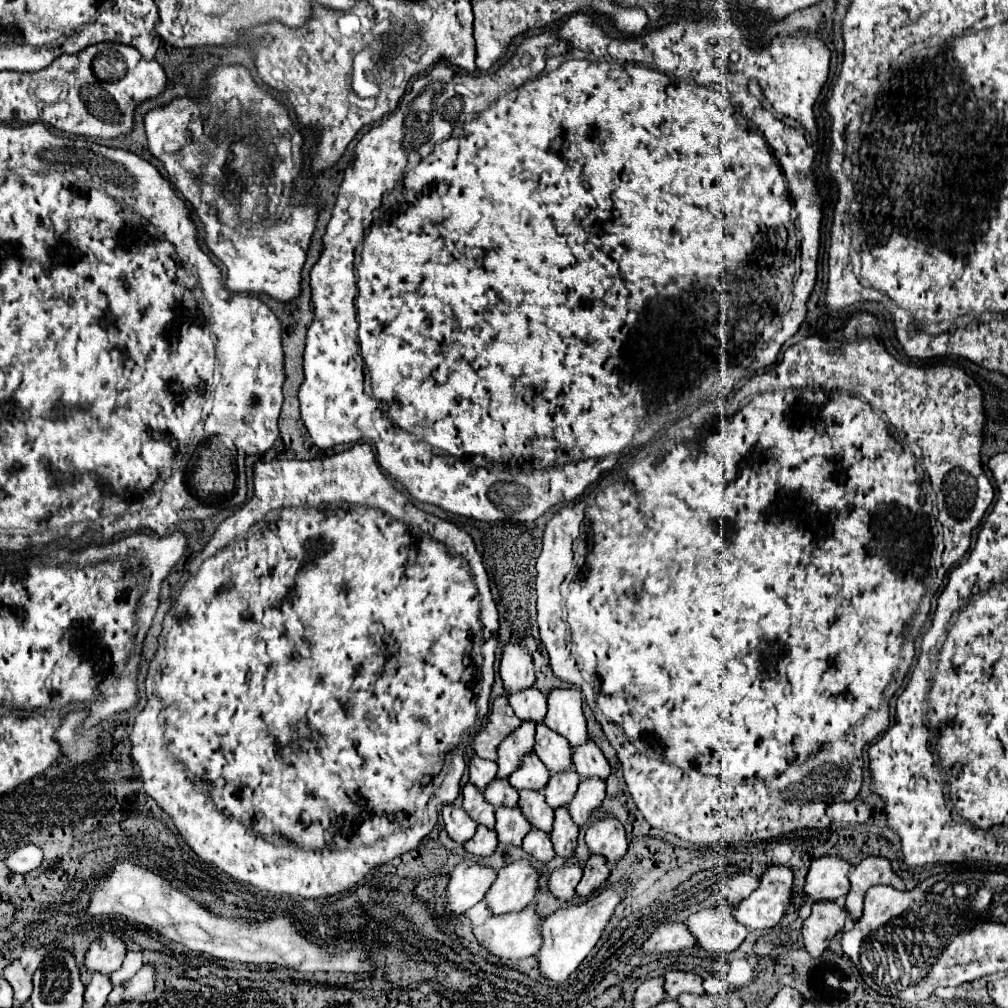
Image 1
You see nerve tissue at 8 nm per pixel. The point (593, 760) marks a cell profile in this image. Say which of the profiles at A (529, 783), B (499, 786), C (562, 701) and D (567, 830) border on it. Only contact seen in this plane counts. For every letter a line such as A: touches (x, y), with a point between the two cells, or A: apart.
A: apart
B: apart
C: touches (582, 745)
D: apart

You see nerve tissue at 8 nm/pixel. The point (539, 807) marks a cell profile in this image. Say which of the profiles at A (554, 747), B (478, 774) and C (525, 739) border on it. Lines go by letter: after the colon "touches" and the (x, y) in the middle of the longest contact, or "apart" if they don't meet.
A: apart
B: apart
C: apart

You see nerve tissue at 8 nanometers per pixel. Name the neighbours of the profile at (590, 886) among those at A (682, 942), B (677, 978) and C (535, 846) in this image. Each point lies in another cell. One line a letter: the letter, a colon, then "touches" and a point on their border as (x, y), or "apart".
A: apart
B: apart
C: apart

